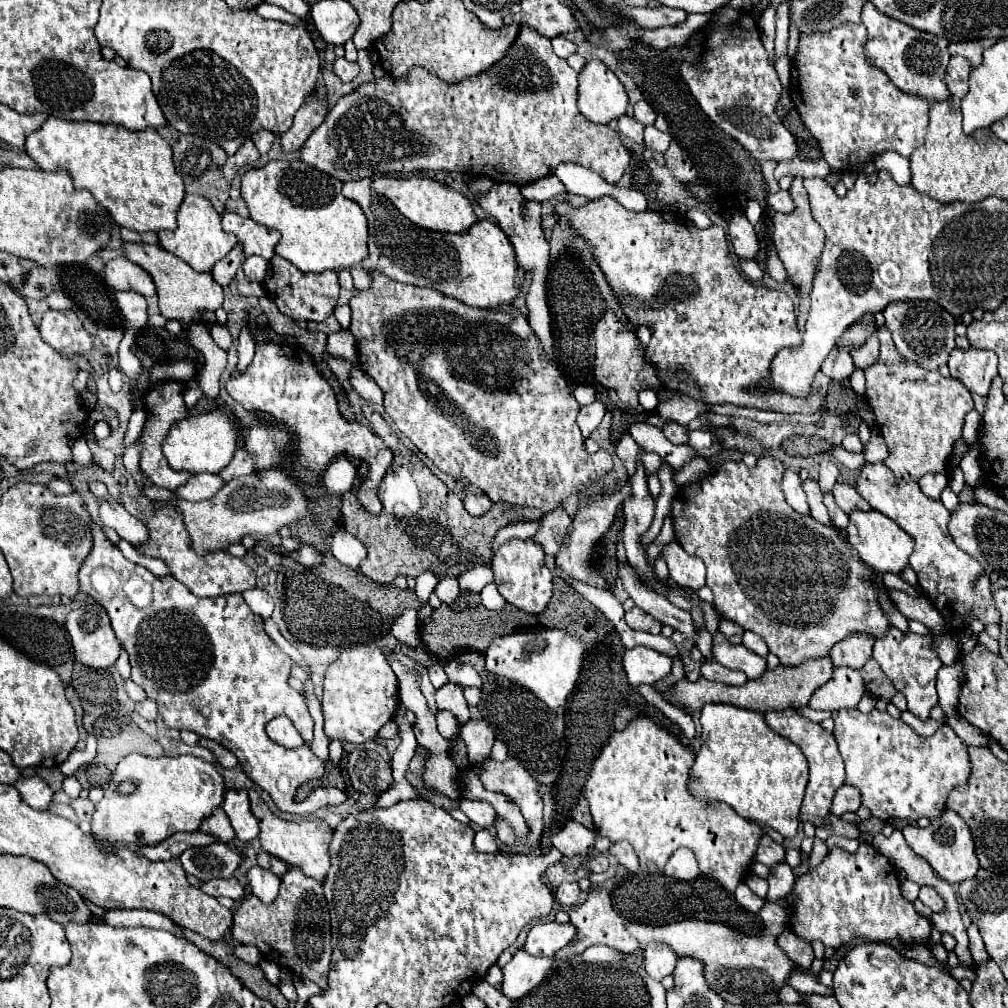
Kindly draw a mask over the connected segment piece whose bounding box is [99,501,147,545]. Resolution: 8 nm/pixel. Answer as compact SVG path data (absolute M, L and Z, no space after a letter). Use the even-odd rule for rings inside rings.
M101 501L99 517L101 517L101 523L105 527L115 529L121 539L125 539L125 541L129 541L133 545L143 543L145 537L147 537L145 525L137 517L133 517L121 503Z

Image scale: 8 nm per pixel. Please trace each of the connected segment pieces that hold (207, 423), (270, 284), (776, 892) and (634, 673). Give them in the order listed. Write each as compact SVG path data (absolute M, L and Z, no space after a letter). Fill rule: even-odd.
M219 403L213 411L203 413L199 417L183 419L177 427L173 427L173 431L165 439L163 451L169 465L177 471L217 473L231 463L237 441L245 431L247 431L247 425L235 415L233 407L227 403Z
M273 255L273 259L269 261L269 269L267 269L263 287L265 287L265 295L279 307L279 311L283 315L291 317L293 321L327 319L333 313L333 309L337 305L337 297L339 297L339 283L337 283L335 271L323 271L319 275L301 273L301 271L297 271L297 267L293 267L279 255Z
M785 861L771 867L771 873L769 873L767 879L769 879L769 893L767 893L769 899L787 897L791 893L791 889L793 889L793 883L795 883L793 869Z
M633 647L623 655L623 667L629 685L637 689L639 685L655 685L659 679L667 677L671 671L671 657L659 653L651 647Z

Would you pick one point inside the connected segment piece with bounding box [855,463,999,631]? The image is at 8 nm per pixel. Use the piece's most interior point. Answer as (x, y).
(953, 581)

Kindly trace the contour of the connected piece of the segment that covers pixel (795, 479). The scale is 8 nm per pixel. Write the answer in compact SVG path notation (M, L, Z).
M785 469L783 481L781 481L781 489L783 489L783 493L785 493L787 503L789 503L795 511L799 511L799 513L809 513L809 505L807 505L807 501L805 501L805 493L803 493L803 487L801 487L801 485L803 485L803 483L801 483L799 475L797 475L795 471L791 471L791 469Z

